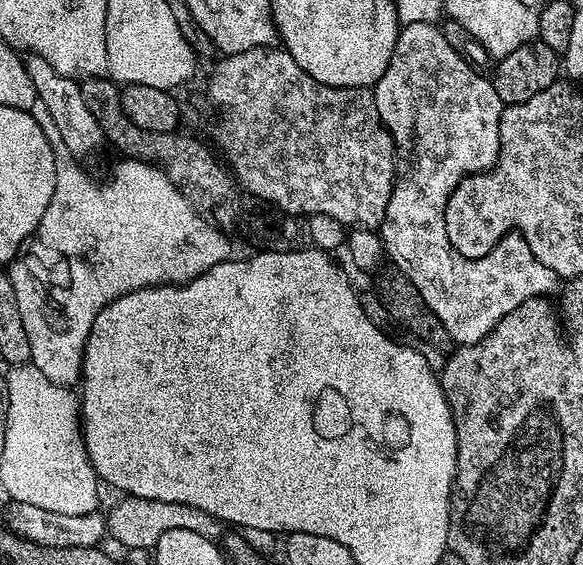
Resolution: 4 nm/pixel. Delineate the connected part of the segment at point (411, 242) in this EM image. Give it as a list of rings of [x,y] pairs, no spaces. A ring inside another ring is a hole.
[[[408,22],[399,31],[397,44],[393,48],[393,56],[389,60],[389,68],[385,68],[385,76],[381,76],[381,80],[373,87],[375,107],[379,113],[380,120],[387,127],[390,141],[393,143],[393,153],[396,157],[395,172],[397,175],[395,185],[392,186],[391,195],[387,201],[387,217],[383,219],[383,224],[378,227],[377,233],[383,240],[383,248],[389,262],[391,258],[390,265],[394,269],[400,270],[411,281],[413,288],[417,288],[417,292],[421,292],[421,300],[425,300],[425,304],[435,313],[437,320],[441,320],[441,324],[445,324],[452,343],[459,346],[468,346],[474,342],[481,341],[500,320],[505,316],[509,316],[509,312],[513,312],[518,306],[525,304],[531,298],[551,296],[551,293],[555,290],[555,285],[560,285],[561,282],[559,275],[554,274],[549,268],[545,268],[545,264],[541,264],[541,260],[537,260],[537,256],[533,256],[533,248],[529,248],[527,241],[518,232],[506,234],[503,237],[501,248],[489,251],[484,258],[466,258],[461,256],[461,252],[457,252],[451,243],[451,232],[447,228],[447,205],[457,188],[457,184],[461,184],[461,180],[472,172],[486,172],[492,169],[495,161],[499,159],[501,112],[504,104],[497,96],[494,81],[490,77],[483,77],[487,76],[484,76],[478,70],[474,70],[460,54],[453,52],[453,44],[449,44],[449,40],[445,40],[442,29],[436,23]]]

